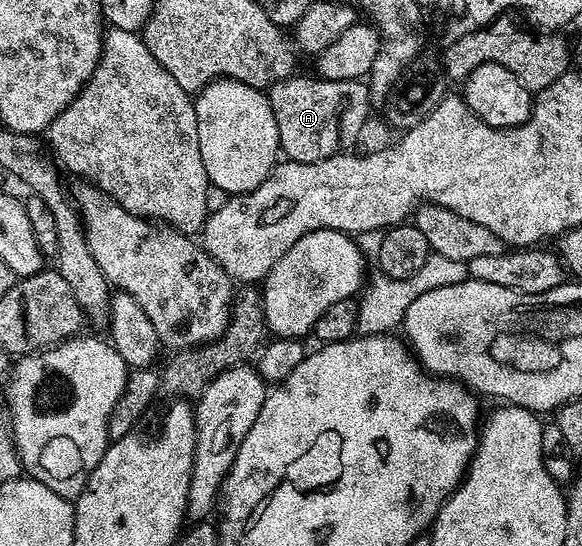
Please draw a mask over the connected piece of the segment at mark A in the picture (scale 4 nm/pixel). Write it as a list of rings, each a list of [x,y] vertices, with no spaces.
[[[294,74],[287,80],[276,80],[267,90],[271,102],[271,114],[275,114],[275,126],[279,126],[281,152],[295,162],[319,162],[331,158],[342,150],[352,149],[353,143],[361,136],[365,123],[369,120],[369,85],[360,80],[322,80],[312,75]]]

